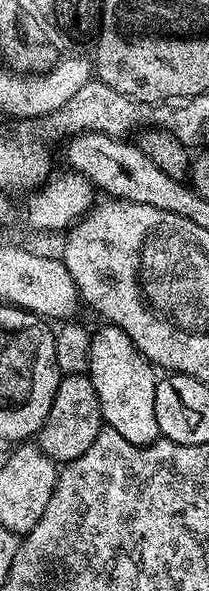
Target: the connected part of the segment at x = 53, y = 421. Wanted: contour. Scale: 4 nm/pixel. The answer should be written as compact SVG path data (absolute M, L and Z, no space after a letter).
M88 374L65 375L59 381L59 389L55 393L55 401L51 405L51 413L45 418L39 432L39 446L53 462L64 465L75 461L75 457L83 457L87 449L91 449L91 441L99 437L103 429L99 397L95 393L95 385L91 385Z

